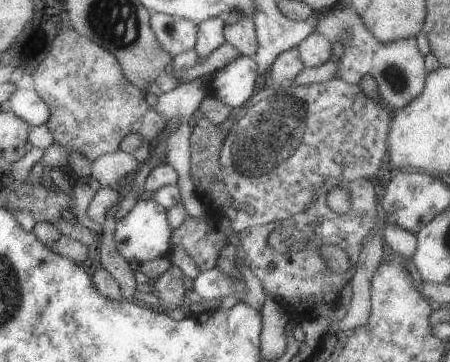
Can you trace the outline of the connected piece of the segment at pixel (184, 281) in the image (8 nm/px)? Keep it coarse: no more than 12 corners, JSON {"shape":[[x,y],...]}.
{"shape":[[171,264],[152,283],[156,310],[182,305],[188,279]]}

